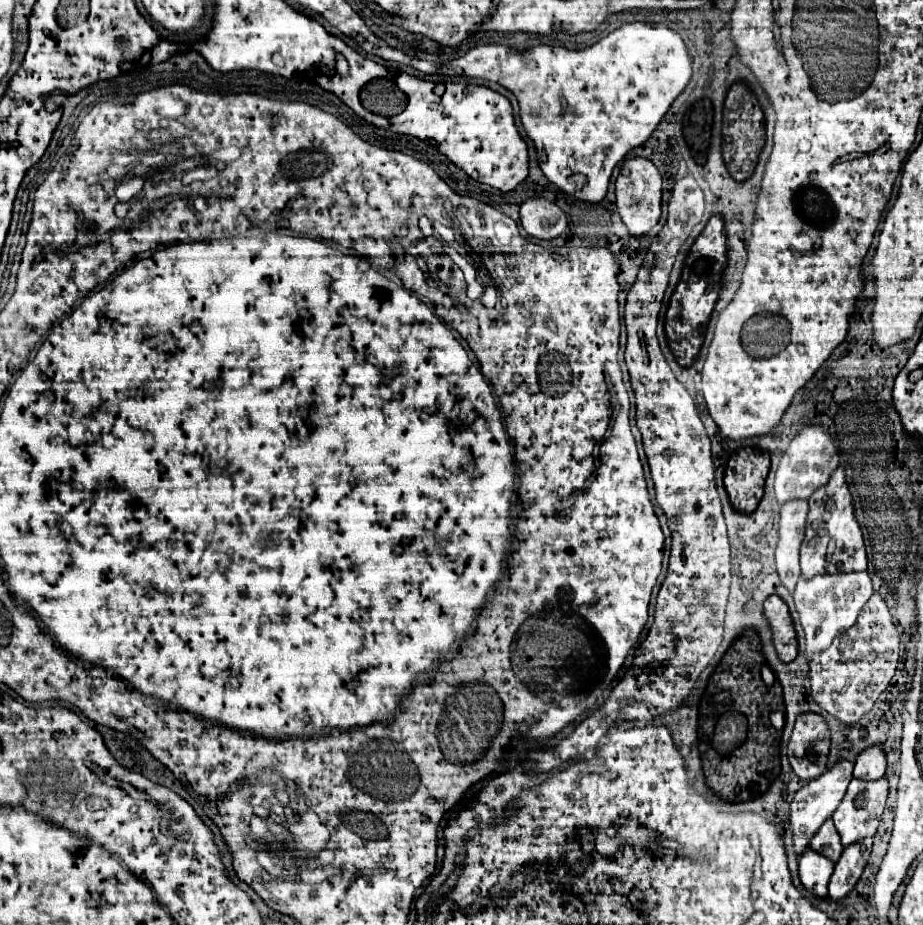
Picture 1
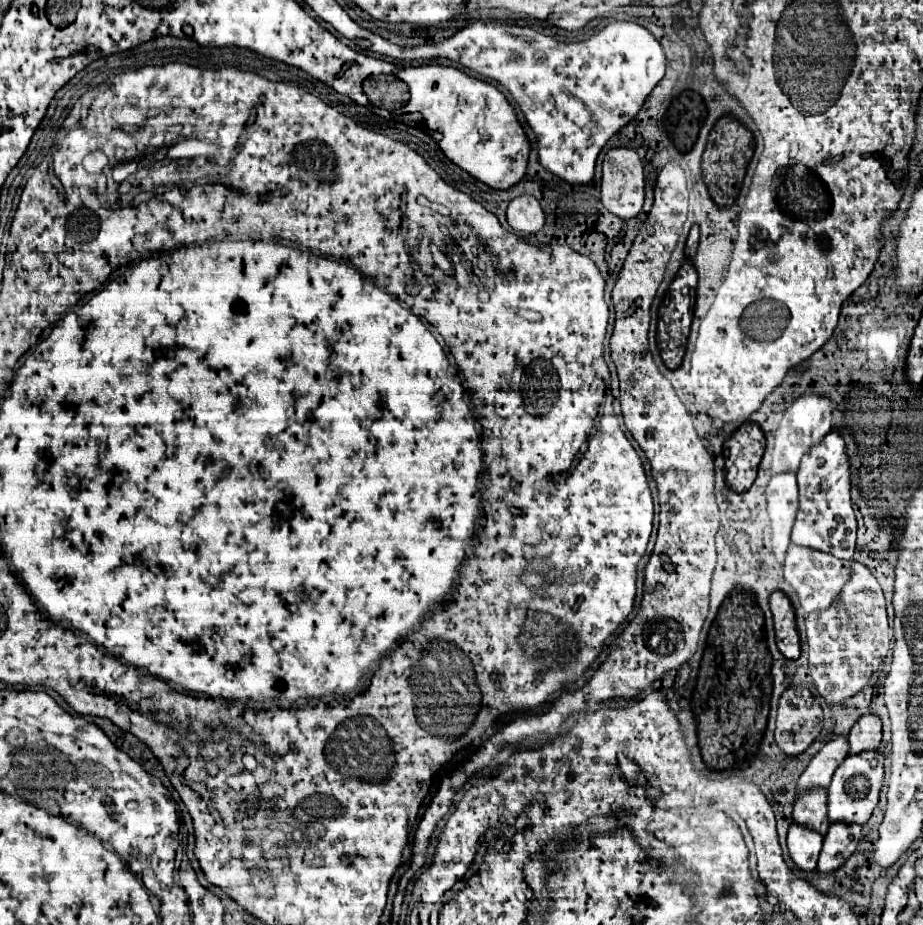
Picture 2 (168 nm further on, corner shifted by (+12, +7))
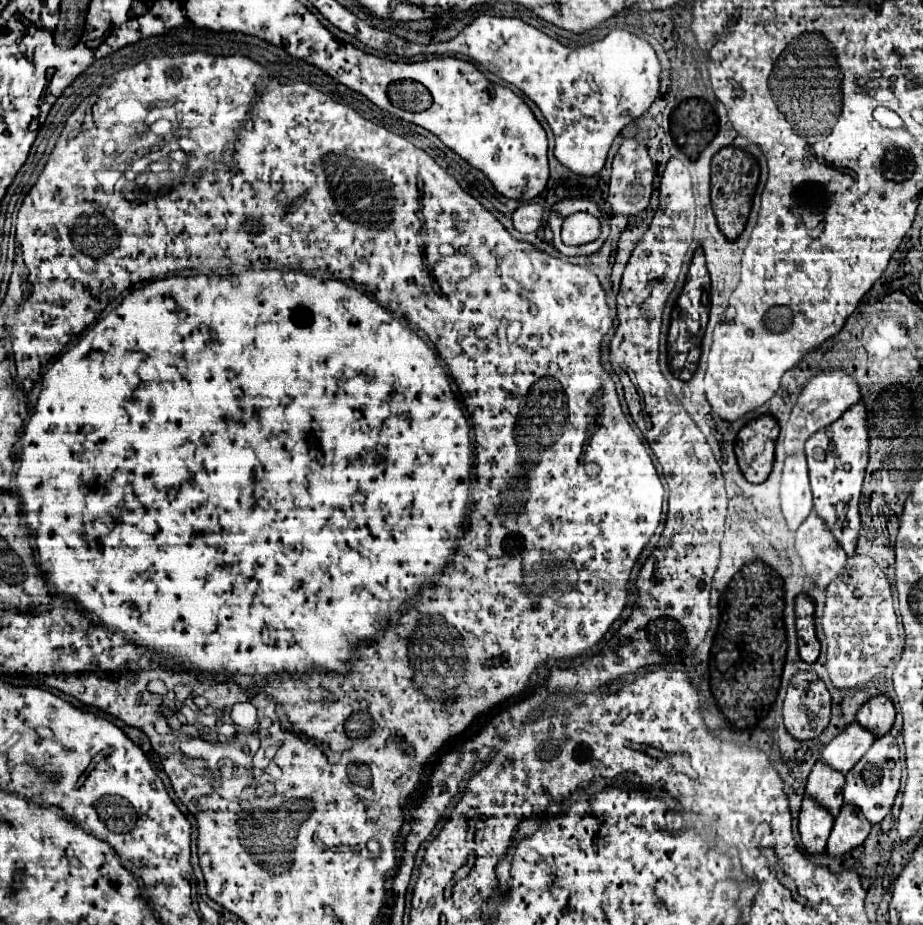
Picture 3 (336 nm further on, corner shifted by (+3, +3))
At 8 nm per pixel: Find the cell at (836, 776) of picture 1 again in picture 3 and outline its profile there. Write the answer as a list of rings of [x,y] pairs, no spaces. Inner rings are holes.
[[[855,721],[845,731],[841,731],[829,745],[823,747],[821,761],[845,775],[867,753],[873,741],[875,737],[869,731],[861,729],[861,725]]]

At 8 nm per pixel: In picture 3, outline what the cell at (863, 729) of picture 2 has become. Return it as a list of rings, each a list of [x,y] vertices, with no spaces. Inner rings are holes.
[[[885,695],[869,699],[857,713],[857,721],[863,729],[869,729],[875,737],[883,737],[895,723],[895,709]]]

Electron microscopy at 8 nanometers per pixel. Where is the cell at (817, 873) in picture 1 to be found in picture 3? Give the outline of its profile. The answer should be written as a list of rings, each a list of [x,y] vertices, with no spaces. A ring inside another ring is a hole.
[[[805,795],[799,813],[799,835],[803,849],[809,855],[825,853],[831,829],[833,829],[833,817],[821,805],[817,805],[817,801]]]

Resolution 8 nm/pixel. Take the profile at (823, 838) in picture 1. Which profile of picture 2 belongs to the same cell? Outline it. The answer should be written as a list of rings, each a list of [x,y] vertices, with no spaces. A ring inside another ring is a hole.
[[[824,787],[808,789],[796,797],[794,821],[826,835],[828,825],[830,825],[826,805],[828,805],[828,791]]]

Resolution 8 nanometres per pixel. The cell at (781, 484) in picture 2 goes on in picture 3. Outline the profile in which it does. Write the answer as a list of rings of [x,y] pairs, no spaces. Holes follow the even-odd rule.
[[[803,451],[787,455],[785,459],[785,469],[781,477],[781,509],[789,531],[793,533],[799,529],[799,525],[805,521],[805,517],[809,517],[813,509],[807,461]]]

